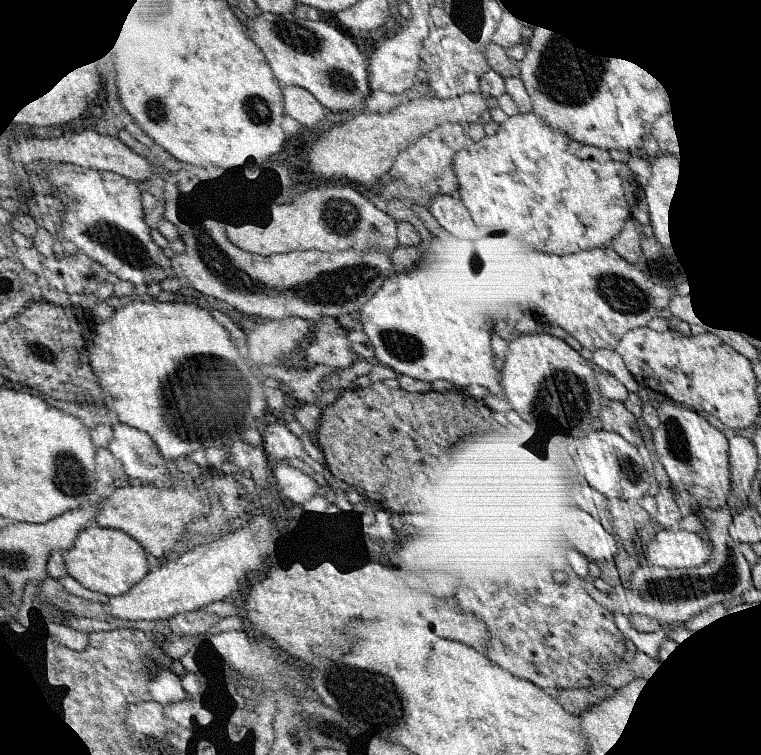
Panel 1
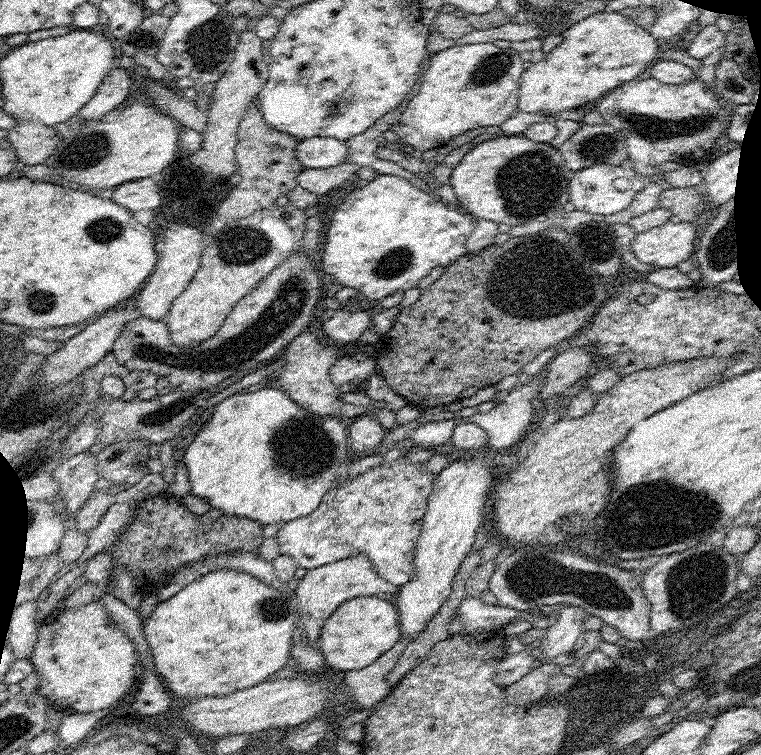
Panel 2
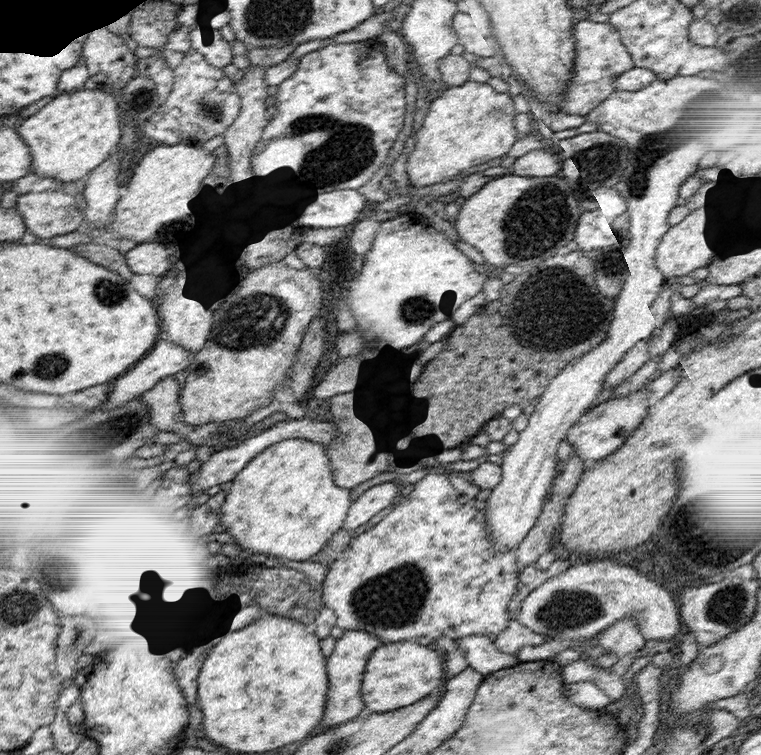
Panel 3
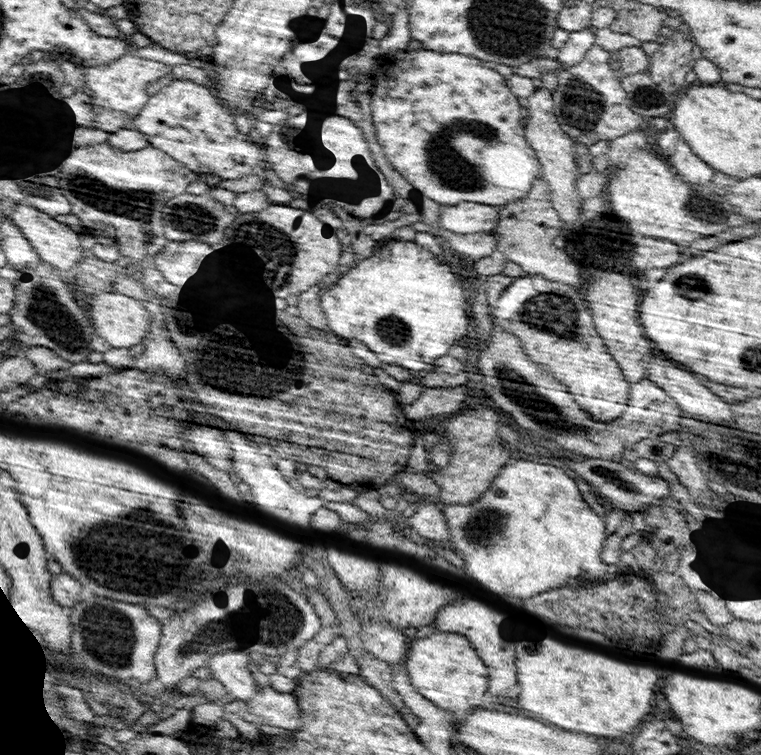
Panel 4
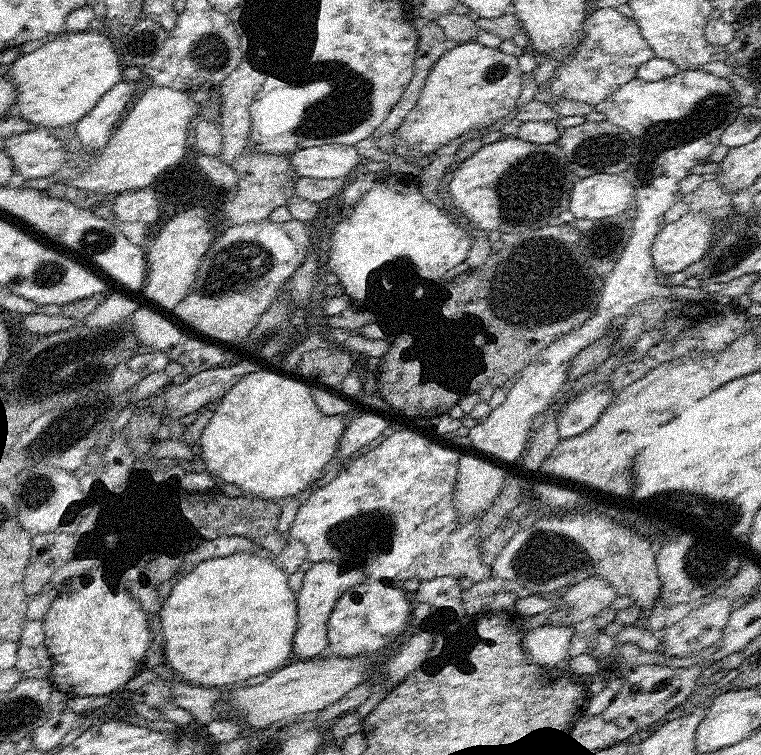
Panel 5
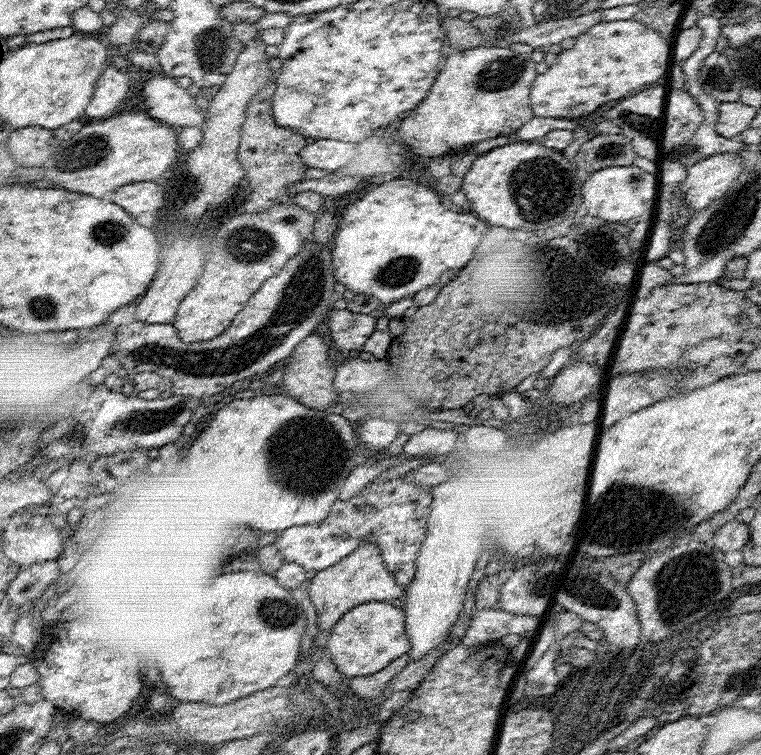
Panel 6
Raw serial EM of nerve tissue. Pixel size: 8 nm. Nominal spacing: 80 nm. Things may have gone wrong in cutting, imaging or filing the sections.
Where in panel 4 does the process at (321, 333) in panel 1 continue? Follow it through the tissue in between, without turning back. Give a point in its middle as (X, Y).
(447, 401)

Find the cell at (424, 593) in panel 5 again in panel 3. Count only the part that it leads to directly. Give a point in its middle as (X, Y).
(481, 655)

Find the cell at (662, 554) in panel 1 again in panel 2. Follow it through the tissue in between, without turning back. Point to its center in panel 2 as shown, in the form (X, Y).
(728, 176)

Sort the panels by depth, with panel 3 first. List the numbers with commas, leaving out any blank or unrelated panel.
3, 5, 4, 2, 6, 1

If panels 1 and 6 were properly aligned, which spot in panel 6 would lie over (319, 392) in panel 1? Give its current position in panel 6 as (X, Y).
(373, 370)

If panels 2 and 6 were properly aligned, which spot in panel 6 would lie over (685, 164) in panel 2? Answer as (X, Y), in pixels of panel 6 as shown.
(670, 160)

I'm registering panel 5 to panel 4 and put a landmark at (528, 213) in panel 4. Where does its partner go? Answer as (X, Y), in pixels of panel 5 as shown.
(261, 159)

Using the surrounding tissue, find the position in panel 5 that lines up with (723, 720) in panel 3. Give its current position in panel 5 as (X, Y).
(690, 679)

